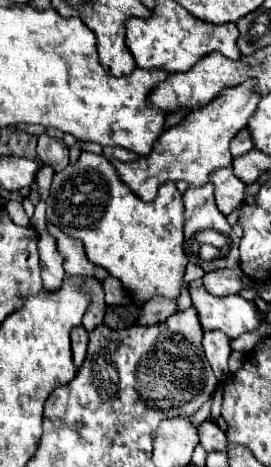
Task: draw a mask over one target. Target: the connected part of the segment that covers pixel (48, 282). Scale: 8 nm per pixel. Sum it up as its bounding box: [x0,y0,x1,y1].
[38,231,64,291]

